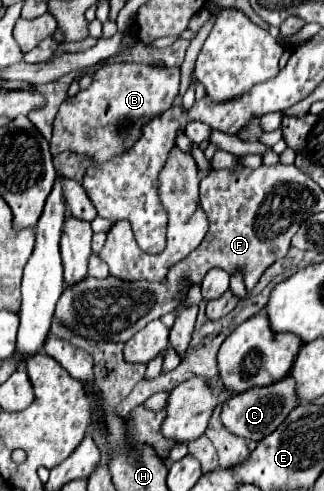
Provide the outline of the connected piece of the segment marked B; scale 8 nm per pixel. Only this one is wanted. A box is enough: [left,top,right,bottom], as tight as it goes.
[50,64,180,162]

